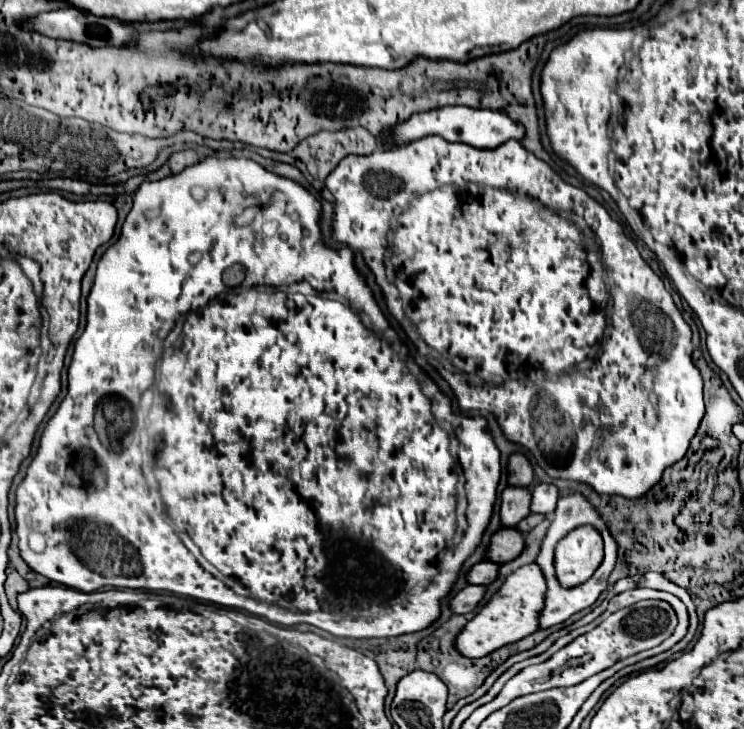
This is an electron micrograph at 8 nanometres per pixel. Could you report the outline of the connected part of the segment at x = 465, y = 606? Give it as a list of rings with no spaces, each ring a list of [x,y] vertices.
[[[465,586],[449,604],[451,604],[451,610],[455,614],[467,614],[467,612],[473,612],[475,606],[481,602],[481,598],[485,596],[485,590],[487,586]]]

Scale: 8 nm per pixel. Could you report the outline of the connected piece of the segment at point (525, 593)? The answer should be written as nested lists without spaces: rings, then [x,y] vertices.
[[[533,562],[507,576],[501,590],[481,608],[481,612],[471,622],[467,622],[463,632],[457,636],[455,646],[467,658],[487,656],[493,650],[535,632],[539,628],[537,618],[541,618],[541,606],[545,606],[545,576]]]

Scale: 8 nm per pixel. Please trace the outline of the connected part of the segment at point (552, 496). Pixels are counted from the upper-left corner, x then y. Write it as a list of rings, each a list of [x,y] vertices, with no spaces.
[[[539,484],[533,488],[531,512],[539,514],[553,514],[559,500],[559,488],[555,484]]]

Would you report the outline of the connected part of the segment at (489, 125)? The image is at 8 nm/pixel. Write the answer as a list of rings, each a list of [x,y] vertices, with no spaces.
[[[447,106],[447,108],[437,108],[421,114],[413,114],[407,122],[395,128],[397,134],[393,136],[395,144],[405,144],[413,142],[431,134],[437,134],[445,138],[447,142],[463,142],[475,148],[497,148],[499,144],[505,144],[507,140],[523,138],[523,128],[517,126],[511,118],[507,118],[503,112],[493,112],[493,110],[473,110],[467,106]]]

